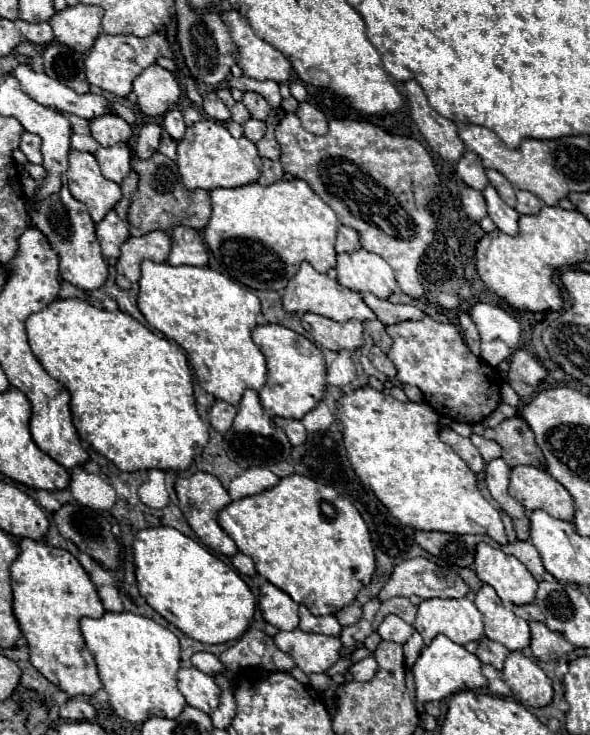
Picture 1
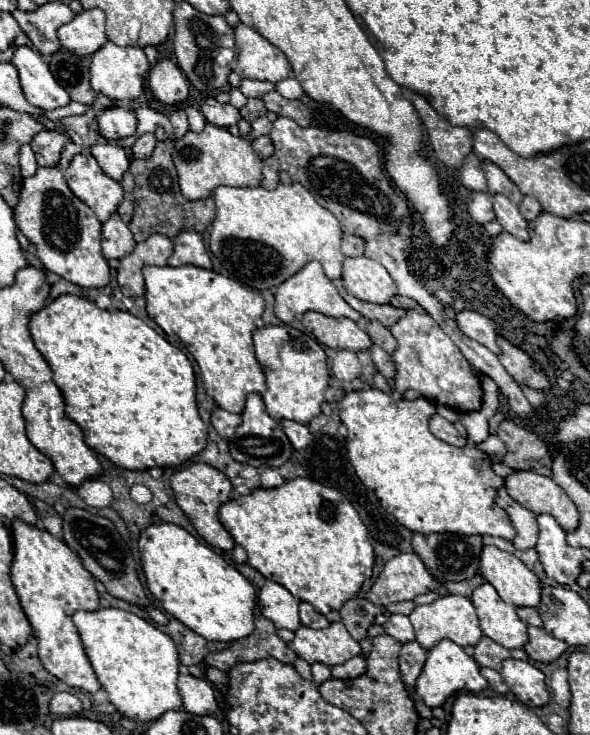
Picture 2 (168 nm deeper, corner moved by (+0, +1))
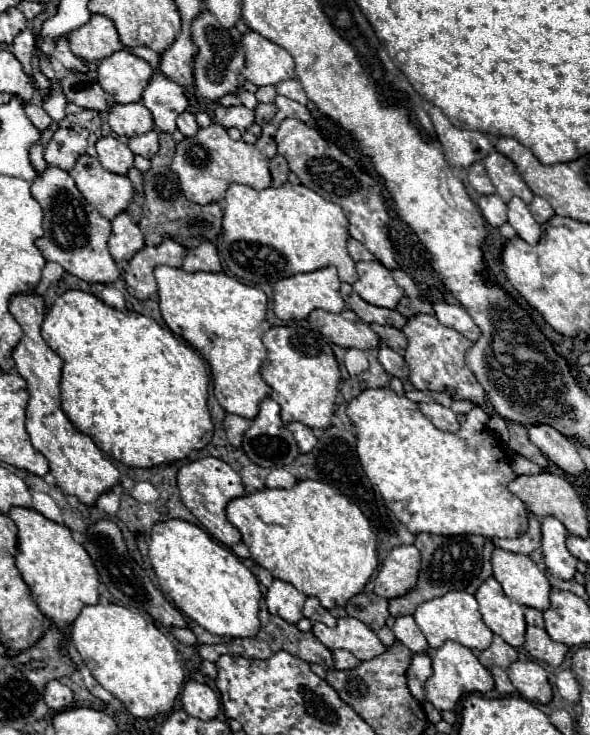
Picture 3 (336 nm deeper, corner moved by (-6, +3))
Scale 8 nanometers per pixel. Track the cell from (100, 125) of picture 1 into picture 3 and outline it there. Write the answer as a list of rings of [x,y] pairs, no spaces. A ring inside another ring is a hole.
[[[114,104],[110,110],[110,118],[108,118],[110,128],[118,134],[118,136],[140,136],[146,134],[154,128],[154,120],[150,110],[142,104]]]

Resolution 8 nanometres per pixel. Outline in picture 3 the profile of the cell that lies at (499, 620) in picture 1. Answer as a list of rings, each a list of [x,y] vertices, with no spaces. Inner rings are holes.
[[[490,576],[478,590],[476,600],[480,604],[480,614],[484,624],[498,636],[502,636],[510,646],[522,646],[526,634],[526,620],[522,604],[510,600],[502,586]]]

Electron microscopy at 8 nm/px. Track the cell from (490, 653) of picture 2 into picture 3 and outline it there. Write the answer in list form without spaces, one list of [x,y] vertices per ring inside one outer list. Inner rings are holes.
[[[494,636],[492,644],[480,654],[480,664],[488,670],[494,666],[506,670],[516,658],[518,658],[518,652],[510,644],[506,644],[500,636]]]

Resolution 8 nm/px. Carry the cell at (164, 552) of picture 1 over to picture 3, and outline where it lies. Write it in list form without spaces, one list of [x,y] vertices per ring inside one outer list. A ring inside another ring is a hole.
[[[166,520],[166,522],[154,524],[148,556],[158,576],[158,584],[162,592],[168,594],[176,604],[176,608],[182,614],[186,614],[190,620],[194,620],[196,624],[200,624],[202,628],[218,636],[254,638],[258,634],[260,629],[258,613],[262,592],[256,576],[228,548],[224,548],[214,538],[210,538],[210,534],[204,532],[200,526],[190,524],[186,520]]]

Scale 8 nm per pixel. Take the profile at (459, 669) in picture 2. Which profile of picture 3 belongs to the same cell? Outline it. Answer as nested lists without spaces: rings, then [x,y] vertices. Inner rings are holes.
[[[448,640],[442,648],[438,648],[432,654],[432,676],[426,682],[426,700],[436,708],[436,710],[454,710],[458,698],[466,692],[480,692],[486,694],[494,688],[494,680],[490,672],[478,662],[478,658],[472,654],[470,648]]]

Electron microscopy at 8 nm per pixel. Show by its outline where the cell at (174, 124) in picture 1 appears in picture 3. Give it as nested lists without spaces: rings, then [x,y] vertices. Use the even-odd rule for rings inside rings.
[[[182,112],[182,114],[178,116],[178,130],[180,130],[184,136],[194,136],[194,134],[198,132],[198,124],[196,124],[194,114]]]

